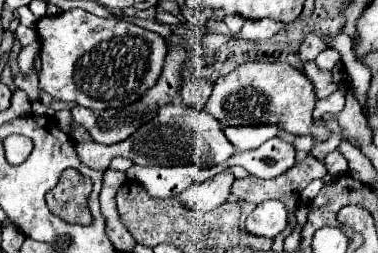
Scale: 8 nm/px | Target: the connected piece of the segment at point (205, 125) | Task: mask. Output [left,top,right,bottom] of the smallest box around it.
[77,103,235,169]

